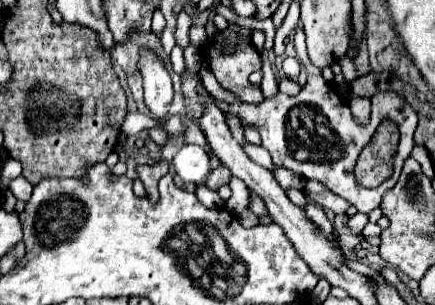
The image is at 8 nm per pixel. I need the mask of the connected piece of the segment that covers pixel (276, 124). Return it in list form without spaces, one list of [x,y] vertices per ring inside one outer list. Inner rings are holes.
[[[297,28],[297,34],[295,34],[295,50],[297,50],[297,58],[301,60],[307,71],[307,83],[297,96],[285,96],[285,94],[277,92],[275,96],[265,98],[261,104],[233,106],[233,104],[221,102],[217,106],[223,112],[235,114],[241,120],[241,124],[257,126],[261,132],[261,138],[263,138],[263,146],[271,152],[271,158],[275,164],[279,164],[307,180],[319,180],[331,192],[349,200],[359,212],[367,214],[373,208],[377,208],[381,204],[381,196],[397,184],[403,160],[411,154],[411,150],[415,146],[415,140],[413,140],[413,132],[417,128],[415,110],[397,92],[377,92],[373,96],[373,110],[371,110],[369,122],[357,124],[347,100],[339,94],[339,90],[331,82],[327,82],[323,78],[321,68],[315,68],[315,64],[309,62],[307,48],[305,48],[305,34],[301,28]],[[383,118],[391,118],[399,124],[401,138],[399,138],[397,152],[391,158],[391,162],[393,162],[391,178],[387,178],[381,186],[367,190],[367,188],[355,184],[353,166],[355,166],[355,158],[361,152],[363,144],[367,144],[371,140],[377,124]]]

